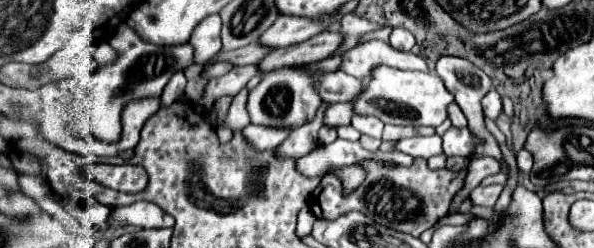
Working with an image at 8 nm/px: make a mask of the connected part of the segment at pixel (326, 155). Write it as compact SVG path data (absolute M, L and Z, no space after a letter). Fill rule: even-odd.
M337 139L331 145L323 145L323 147L315 147L309 155L297 159L297 167L299 171L303 171L303 175L313 175L319 177L323 175L327 169L333 167L345 167L345 165L353 165L353 163L361 163L361 161L383 161L383 159L391 159L395 163L403 163L403 165L411 165L413 157L405 155L405 153L383 153L383 151L367 151L361 147L359 141L345 141L345 139Z

